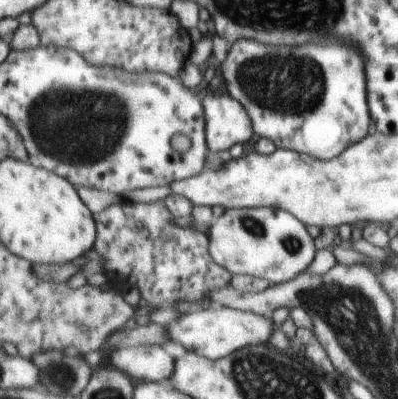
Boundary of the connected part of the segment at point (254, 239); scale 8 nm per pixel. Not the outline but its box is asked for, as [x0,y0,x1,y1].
[208,207,314,284]

